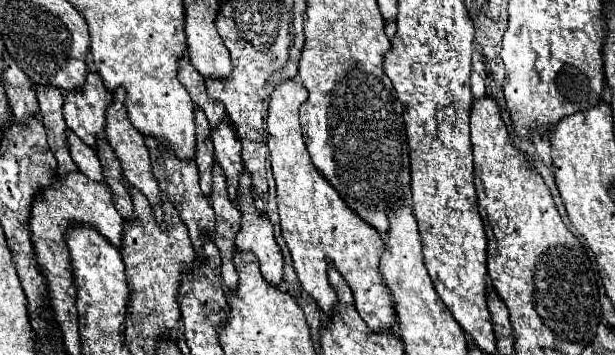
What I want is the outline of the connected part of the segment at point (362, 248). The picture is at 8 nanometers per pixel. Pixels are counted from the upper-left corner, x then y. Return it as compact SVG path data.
M283 80L275 84L275 90L269 100L265 130L267 130L267 148L273 178L277 184L277 208L281 218L281 232L285 244L293 258L295 274L303 290L315 298L319 308L325 314L331 314L335 308L335 290L327 282L329 262L341 272L347 280L359 316L367 322L371 330L393 330L395 310L389 290L385 288L379 274L379 258L383 252L383 240L371 224L355 216L347 208L345 200L327 184L325 176L311 164L309 152L303 142L299 126L299 106L307 100L307 88L295 80Z

